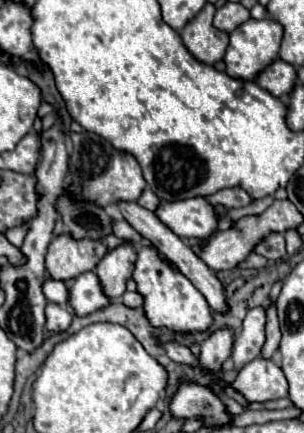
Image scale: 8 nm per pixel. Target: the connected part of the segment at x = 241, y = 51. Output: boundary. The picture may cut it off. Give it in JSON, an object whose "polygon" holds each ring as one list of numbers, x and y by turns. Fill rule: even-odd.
{"polygon":[[248,19,246,23,242,23,238,29,230,33,230,45,224,55,226,73,240,81,256,81,258,73,262,73,262,69,266,69,278,57,282,35,284,35,282,25,272,19,262,19,262,21]]}

